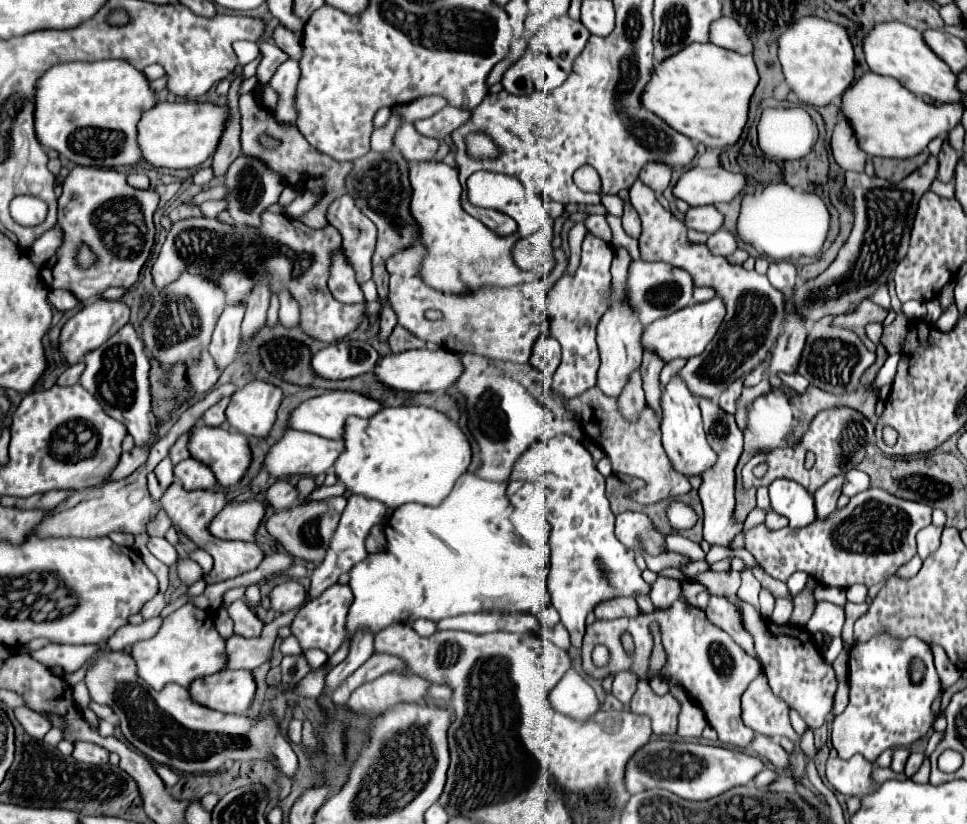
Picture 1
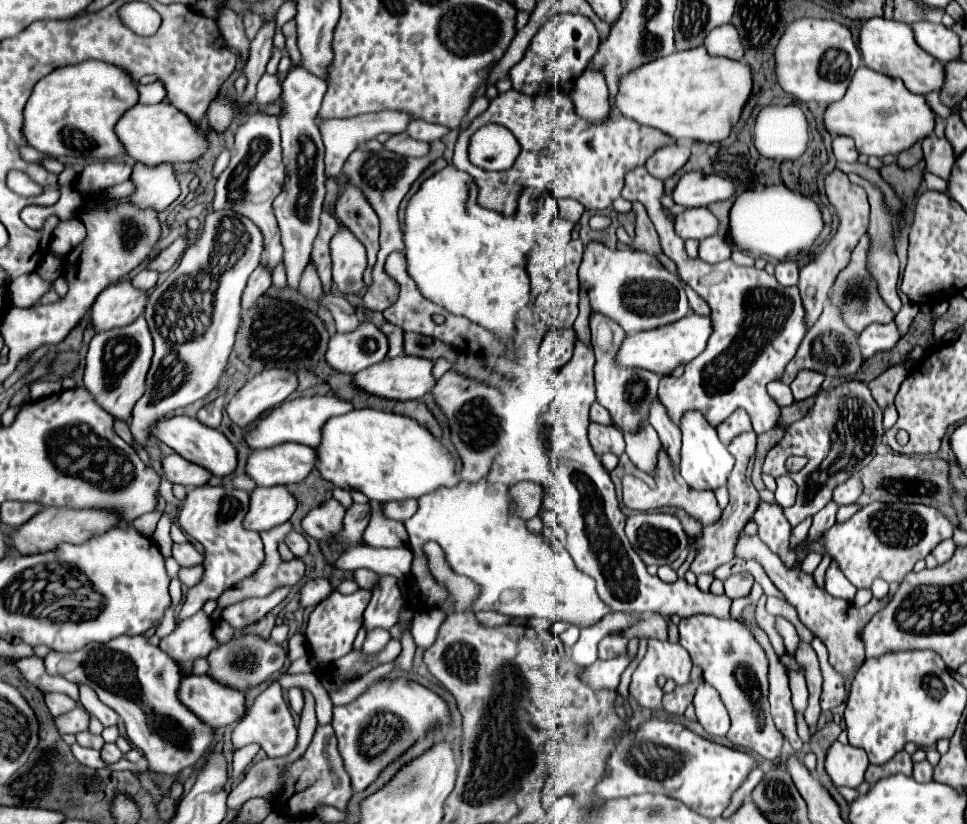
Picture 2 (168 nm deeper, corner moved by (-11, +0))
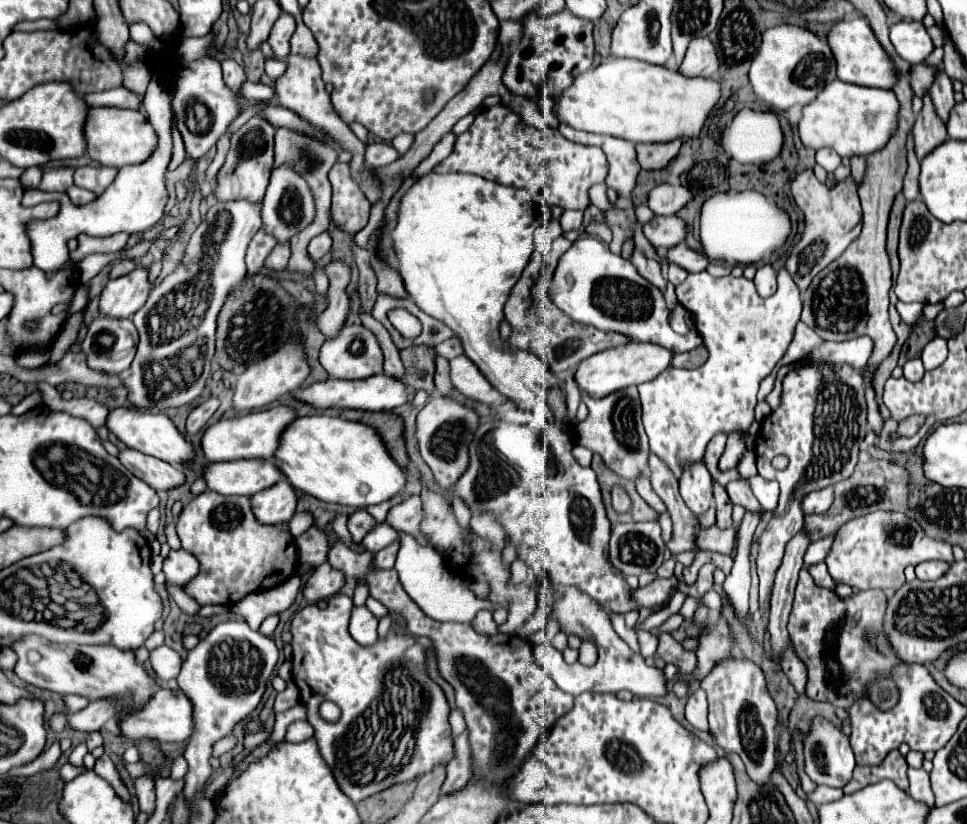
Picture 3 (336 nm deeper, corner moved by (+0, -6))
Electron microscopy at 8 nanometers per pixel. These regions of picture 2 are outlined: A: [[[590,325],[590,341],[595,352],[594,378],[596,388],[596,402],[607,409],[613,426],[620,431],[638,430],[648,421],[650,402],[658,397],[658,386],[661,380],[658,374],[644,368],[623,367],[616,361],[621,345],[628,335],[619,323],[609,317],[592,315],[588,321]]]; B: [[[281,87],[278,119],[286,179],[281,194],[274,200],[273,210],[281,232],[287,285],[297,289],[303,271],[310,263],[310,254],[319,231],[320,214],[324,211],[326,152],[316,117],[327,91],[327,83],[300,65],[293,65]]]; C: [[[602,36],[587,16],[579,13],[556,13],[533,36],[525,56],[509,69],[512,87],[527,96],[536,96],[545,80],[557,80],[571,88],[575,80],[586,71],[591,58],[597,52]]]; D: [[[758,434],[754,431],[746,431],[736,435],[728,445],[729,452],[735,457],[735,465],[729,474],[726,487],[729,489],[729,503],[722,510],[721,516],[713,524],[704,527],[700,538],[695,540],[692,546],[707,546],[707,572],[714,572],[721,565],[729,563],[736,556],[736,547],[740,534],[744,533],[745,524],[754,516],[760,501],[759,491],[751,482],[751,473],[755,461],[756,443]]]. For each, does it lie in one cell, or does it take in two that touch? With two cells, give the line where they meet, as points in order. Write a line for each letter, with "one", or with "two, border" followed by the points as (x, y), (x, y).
A: one
B: one
C: one
D: one

